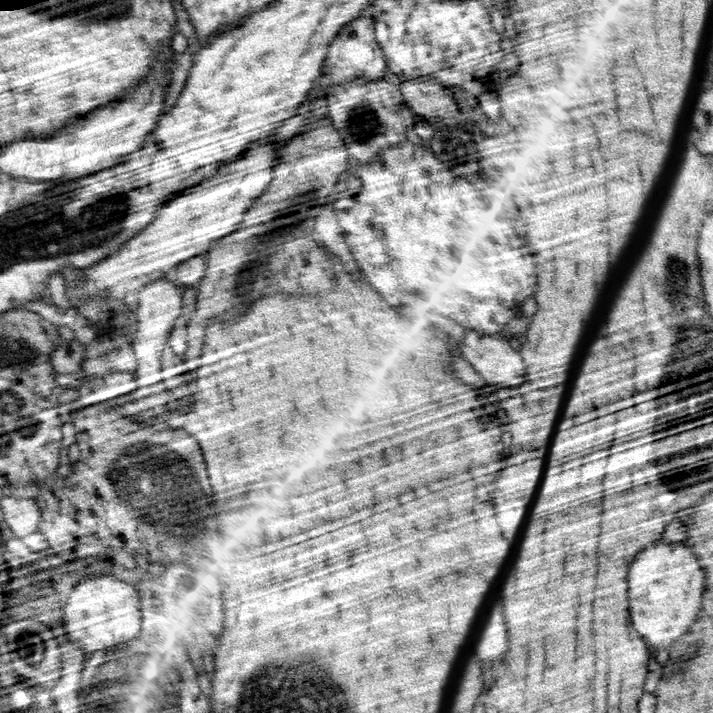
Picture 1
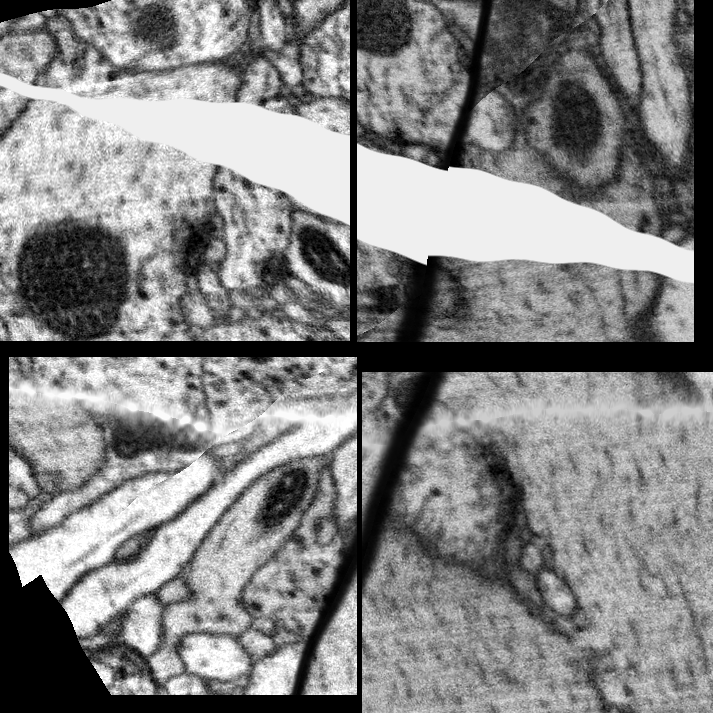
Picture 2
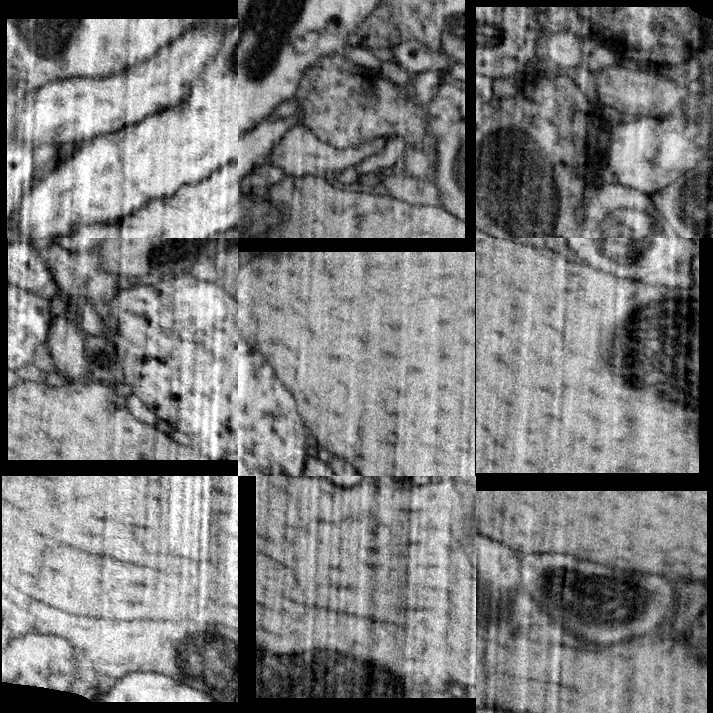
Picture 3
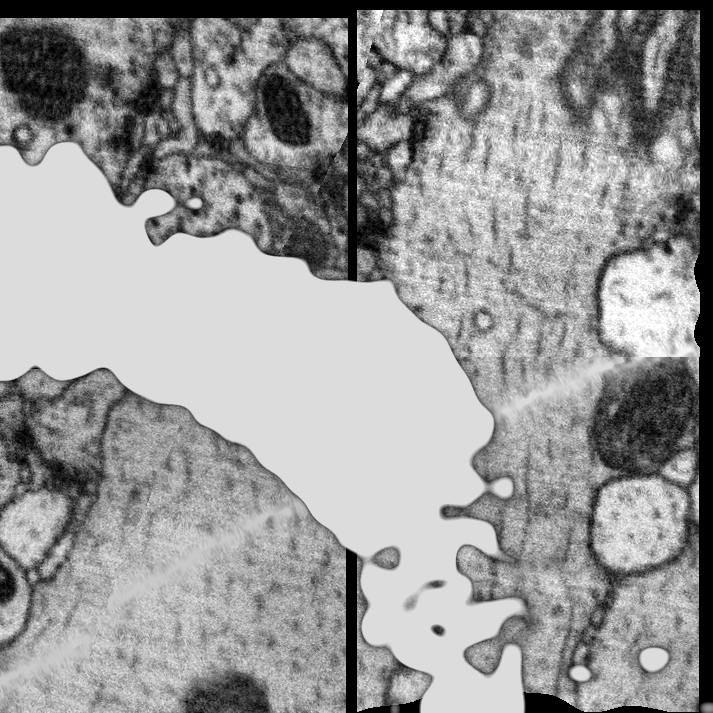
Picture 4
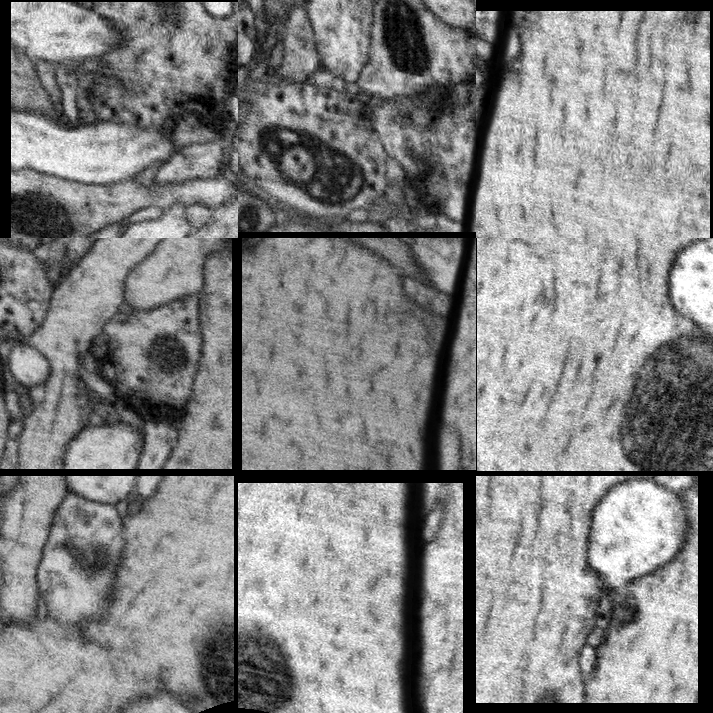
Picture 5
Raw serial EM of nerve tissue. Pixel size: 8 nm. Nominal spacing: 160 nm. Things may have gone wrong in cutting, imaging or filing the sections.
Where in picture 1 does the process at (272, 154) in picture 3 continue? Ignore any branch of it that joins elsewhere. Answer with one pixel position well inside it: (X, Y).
(160, 304)

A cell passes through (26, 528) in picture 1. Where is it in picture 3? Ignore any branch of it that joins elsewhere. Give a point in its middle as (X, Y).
(565, 52)

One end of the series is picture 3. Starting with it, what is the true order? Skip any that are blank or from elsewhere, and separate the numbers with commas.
3, 1, 5, 4, 2

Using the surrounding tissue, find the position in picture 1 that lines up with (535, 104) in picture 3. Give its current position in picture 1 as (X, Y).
(68, 495)

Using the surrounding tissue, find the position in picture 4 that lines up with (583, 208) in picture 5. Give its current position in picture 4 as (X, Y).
(523, 210)

